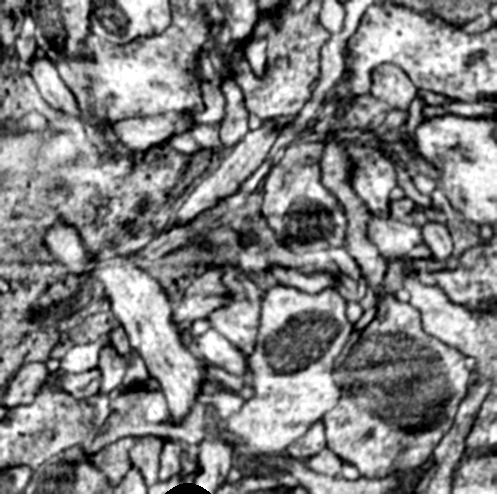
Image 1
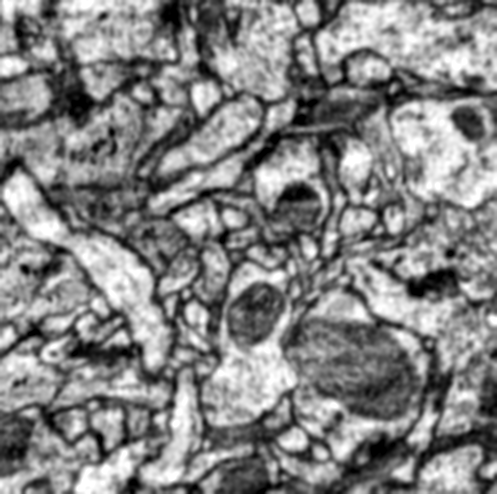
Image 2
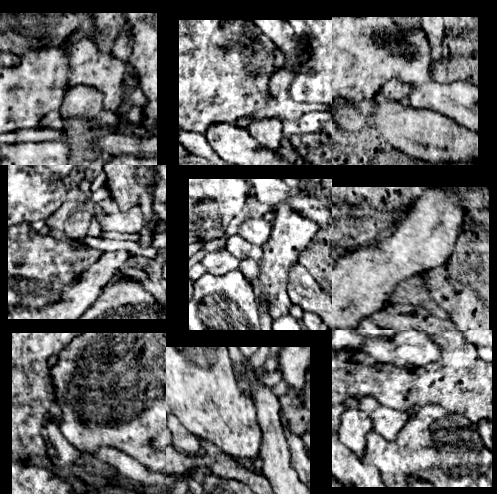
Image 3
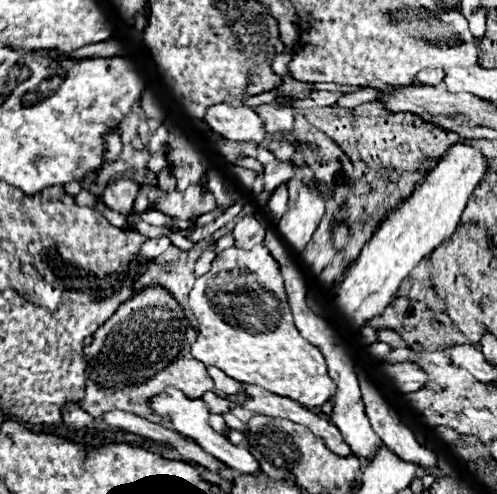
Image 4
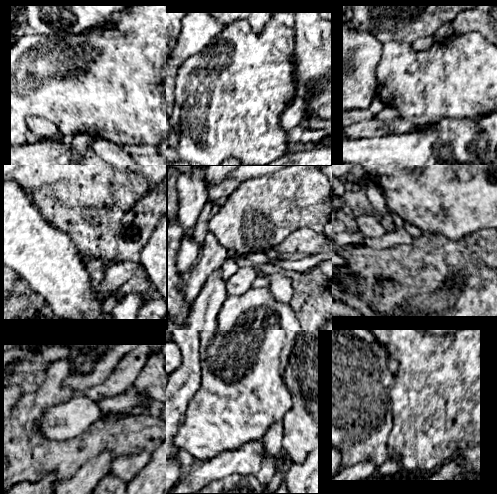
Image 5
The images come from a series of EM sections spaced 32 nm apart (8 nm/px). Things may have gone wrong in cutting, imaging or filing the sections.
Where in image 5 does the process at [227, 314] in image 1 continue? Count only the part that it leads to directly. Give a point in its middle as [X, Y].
[158, 256]

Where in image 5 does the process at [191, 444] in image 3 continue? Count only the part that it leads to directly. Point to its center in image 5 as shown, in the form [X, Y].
[272, 442]

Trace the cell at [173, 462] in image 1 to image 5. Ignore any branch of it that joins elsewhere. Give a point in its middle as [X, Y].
[127, 467]

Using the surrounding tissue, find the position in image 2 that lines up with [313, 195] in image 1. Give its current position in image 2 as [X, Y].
[309, 187]

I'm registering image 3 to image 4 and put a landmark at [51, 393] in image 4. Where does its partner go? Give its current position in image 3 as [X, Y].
[29, 420]

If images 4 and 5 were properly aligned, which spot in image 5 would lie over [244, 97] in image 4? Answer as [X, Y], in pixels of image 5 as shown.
[208, 160]

